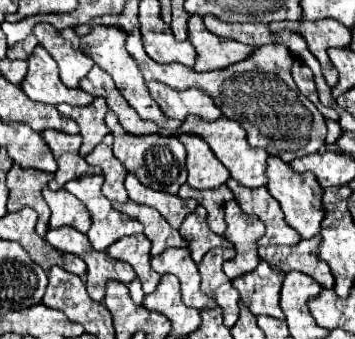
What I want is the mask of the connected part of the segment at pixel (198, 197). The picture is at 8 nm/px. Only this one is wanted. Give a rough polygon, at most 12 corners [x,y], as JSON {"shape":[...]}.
{"shape":[[181,185],[181,199],[195,199],[207,209],[213,233],[225,233],[223,207],[233,199],[231,189],[199,191]]}

